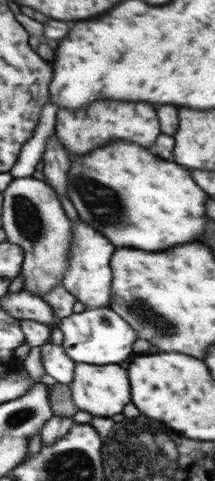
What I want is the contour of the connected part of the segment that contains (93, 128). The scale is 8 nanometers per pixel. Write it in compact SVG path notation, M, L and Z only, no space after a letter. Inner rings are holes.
M97 101L97 105L89 105L89 109L79 109L77 113L59 109L54 119L54 131L63 149L73 157L79 157L79 153L85 155L93 149L109 144L109 141L116 140L150 147L155 137L159 135L155 109L149 103L119 103L119 101Z

